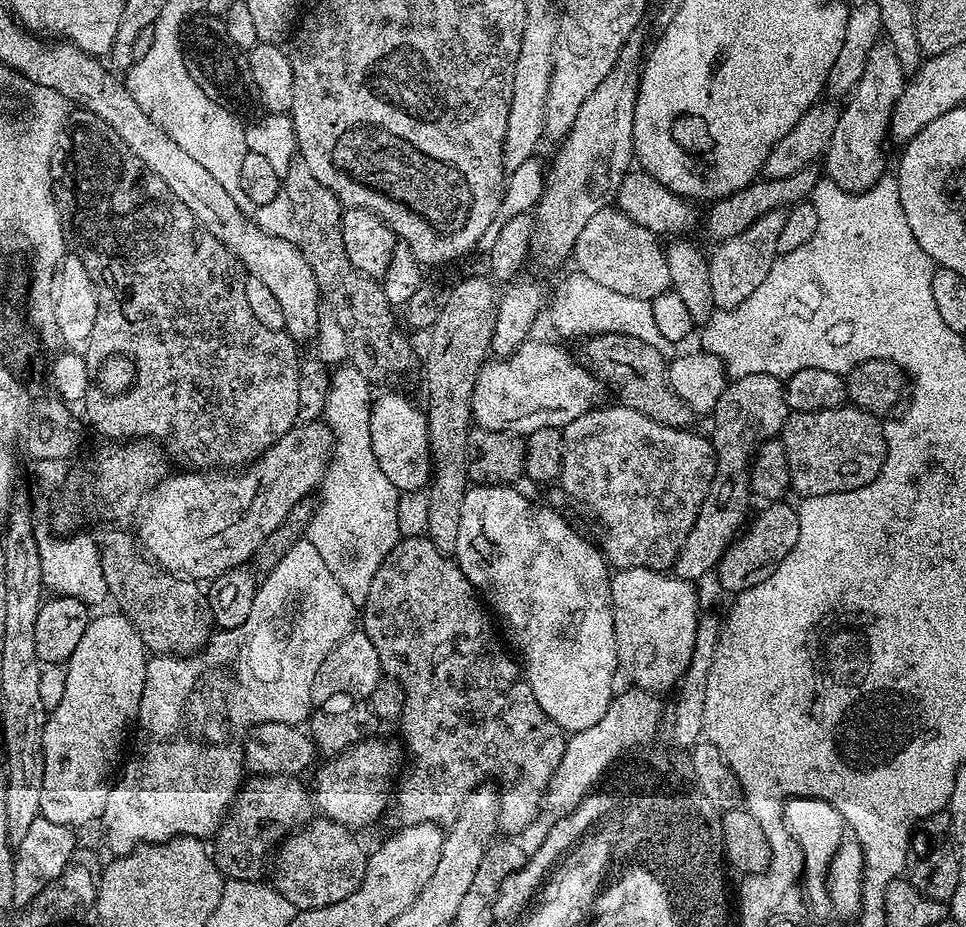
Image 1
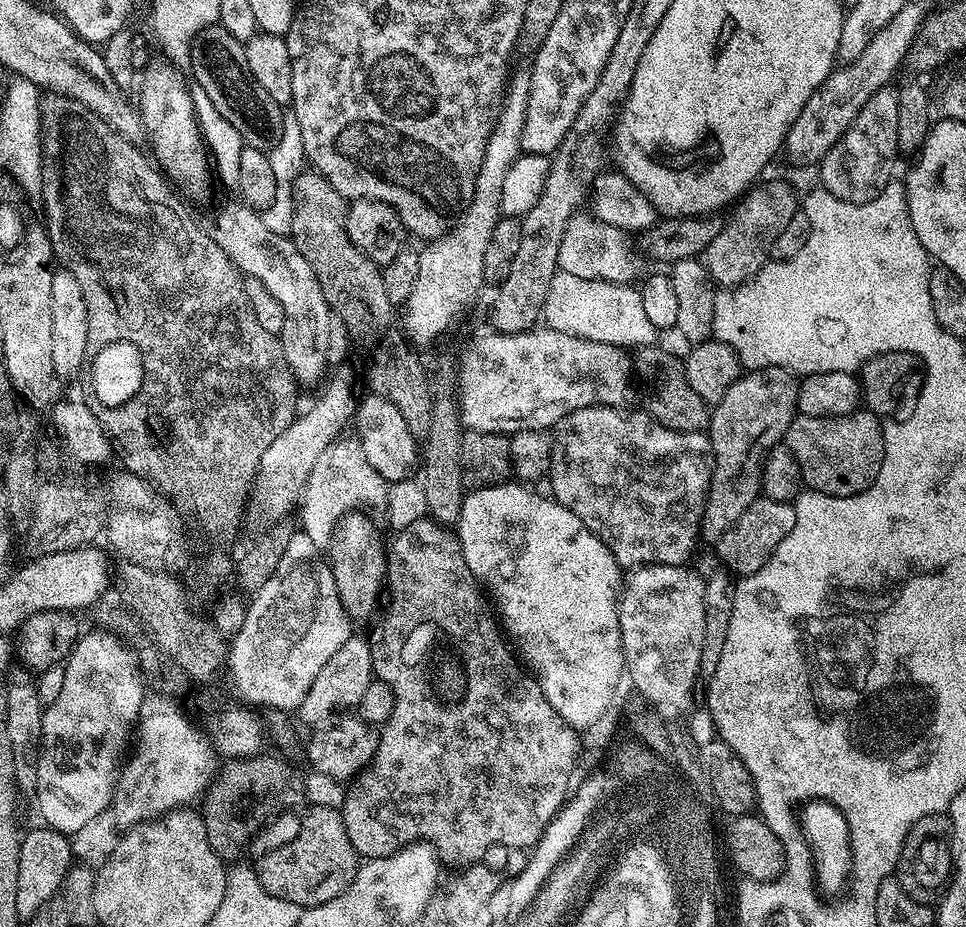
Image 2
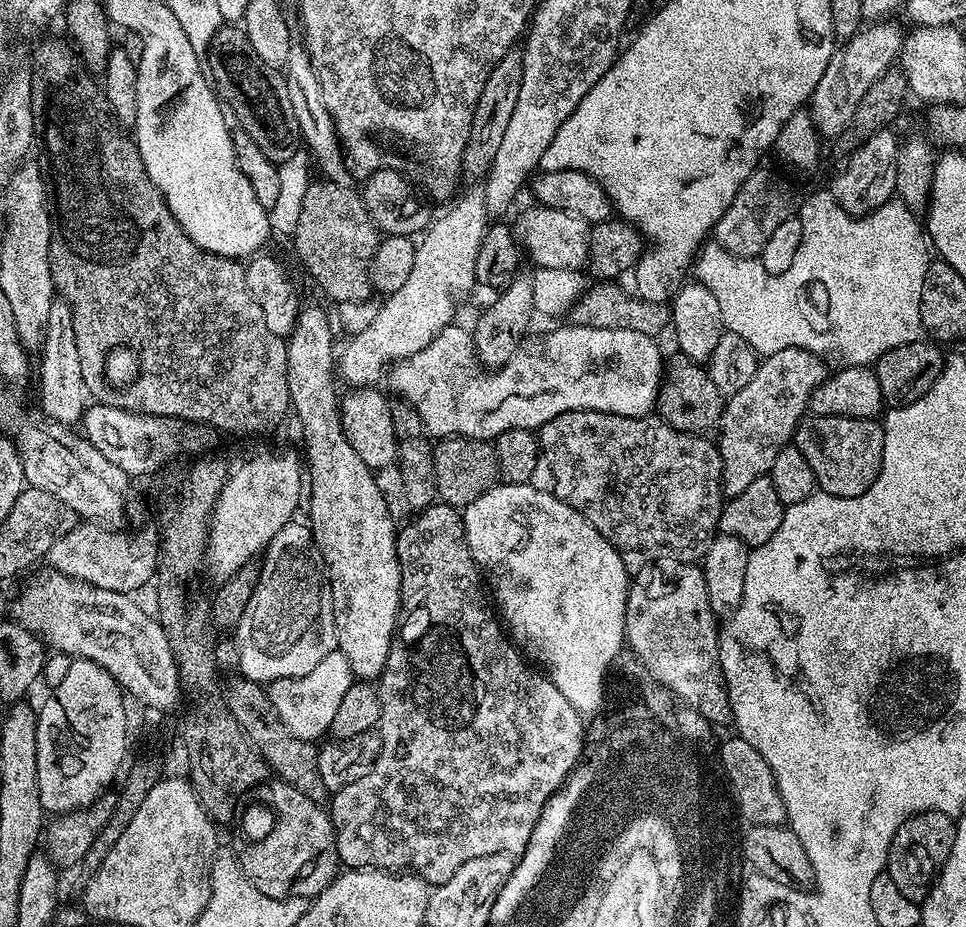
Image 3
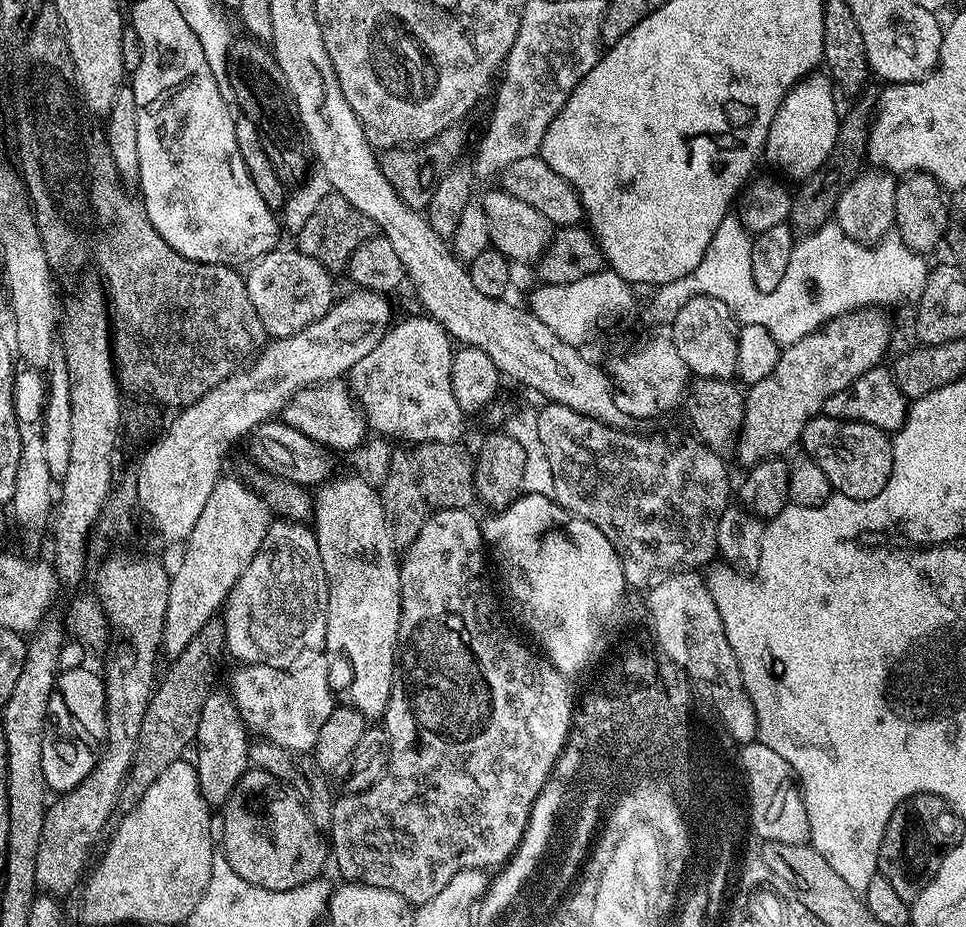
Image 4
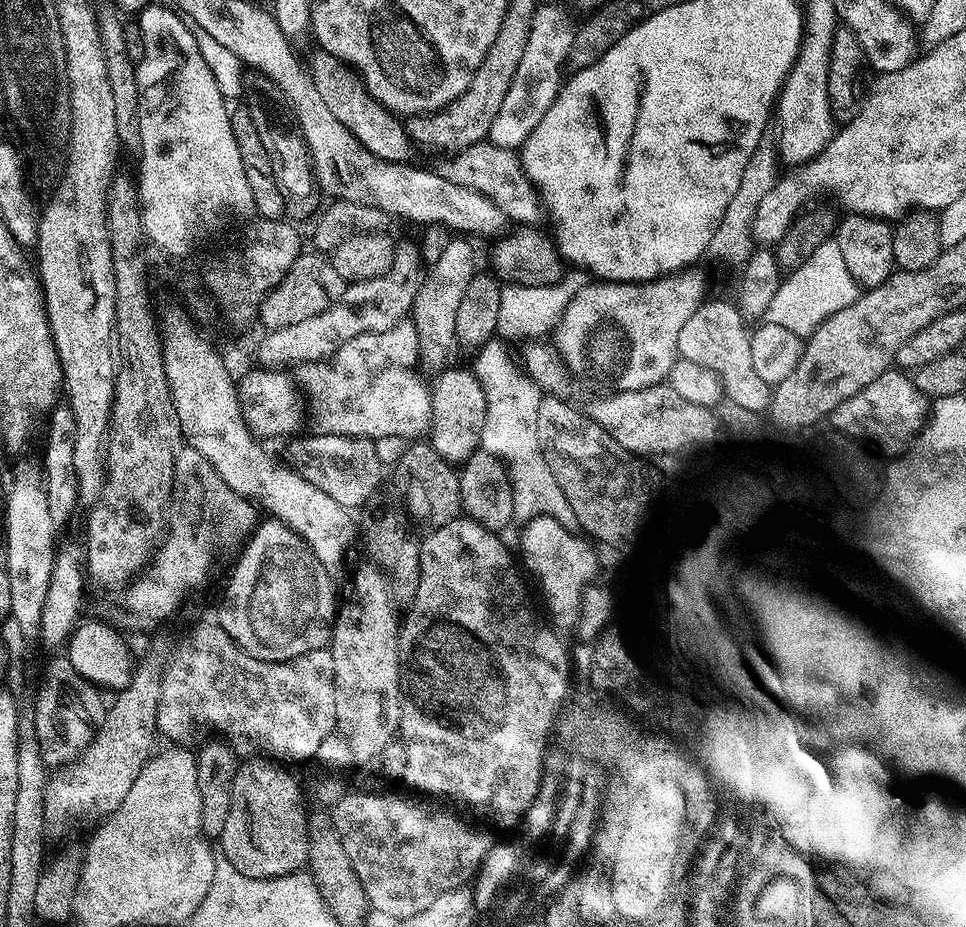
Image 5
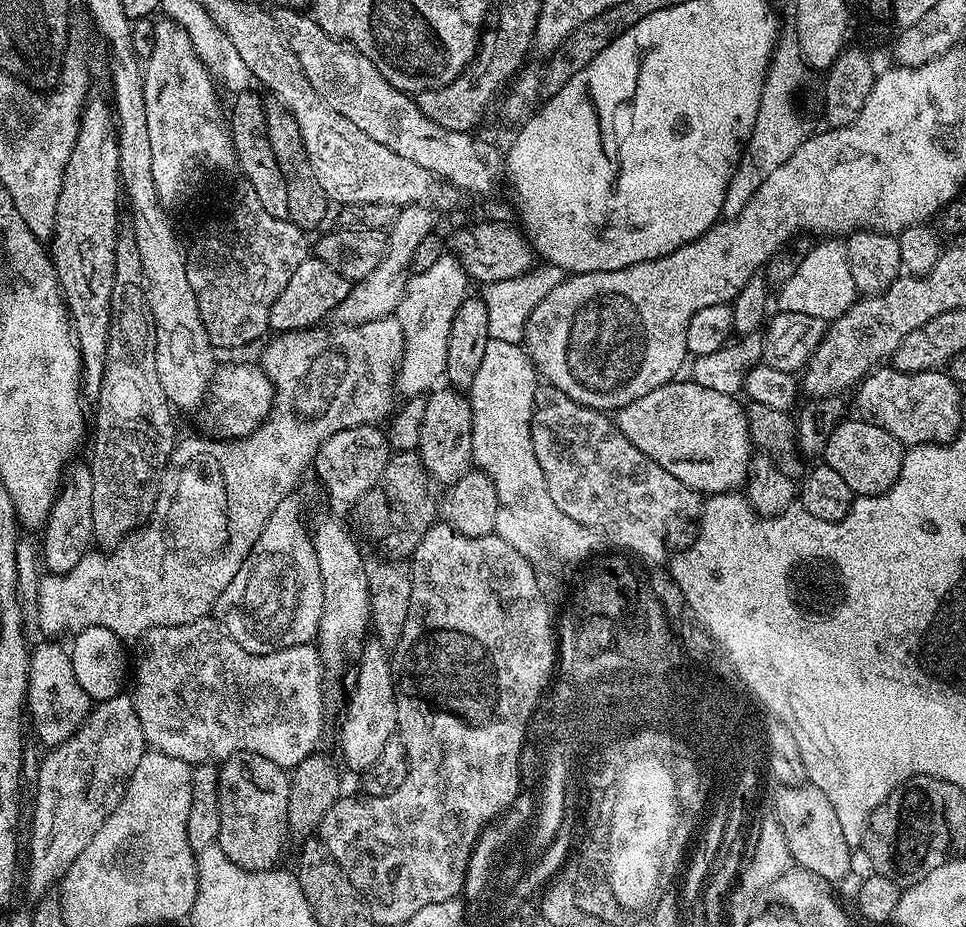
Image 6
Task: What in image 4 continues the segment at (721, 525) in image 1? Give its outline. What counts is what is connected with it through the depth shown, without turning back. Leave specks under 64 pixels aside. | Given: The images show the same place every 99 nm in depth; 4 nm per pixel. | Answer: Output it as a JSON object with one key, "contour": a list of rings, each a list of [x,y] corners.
{"contour":[[[879,307],[857,308],[855,312],[847,312],[827,320],[817,332],[811,332],[802,337],[798,342],[787,345],[778,358],[778,366],[762,378],[762,382],[751,385],[744,397],[744,425],[740,428],[734,449],[735,459],[740,459],[744,466],[755,466],[761,460],[771,460],[783,457],[784,451],[791,444],[800,444],[800,436],[804,432],[806,422],[815,416],[821,415],[826,398],[830,394],[838,394],[850,386],[866,370],[881,367],[884,355],[888,352],[888,343],[892,340],[892,328],[888,325],[887,311]]]}

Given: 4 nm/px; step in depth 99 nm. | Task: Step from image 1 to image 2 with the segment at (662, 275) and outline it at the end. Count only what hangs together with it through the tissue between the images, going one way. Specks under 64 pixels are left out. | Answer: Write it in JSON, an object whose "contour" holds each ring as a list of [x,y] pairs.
{"contour":[[[573,214],[570,222],[566,226],[566,230],[562,234],[562,242],[560,243],[560,262],[559,271],[566,274],[574,274],[575,277],[607,280],[610,283],[627,285],[632,279],[632,252],[634,256],[634,248],[628,245],[629,237],[621,232],[619,228],[610,226],[606,222],[602,222],[598,217],[585,214]]]}

